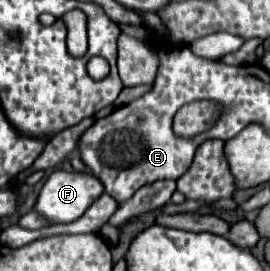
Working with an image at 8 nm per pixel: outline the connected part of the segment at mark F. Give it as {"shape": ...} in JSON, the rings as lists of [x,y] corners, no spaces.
{"shape":[[[54,170],[48,180],[44,182],[38,202],[36,202],[36,212],[42,214],[46,220],[56,222],[56,224],[68,224],[78,220],[100,196],[104,194],[102,182],[90,174],[90,172],[66,172],[66,170]]]}

